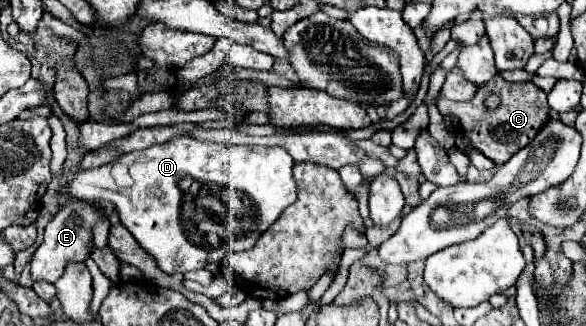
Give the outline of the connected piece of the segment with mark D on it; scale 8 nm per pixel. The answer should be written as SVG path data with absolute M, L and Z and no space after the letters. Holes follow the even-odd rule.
M188 136L174 138L172 142L156 144L144 150L136 150L116 158L114 162L82 170L68 188L62 188L64 194L76 196L80 200L108 200L116 206L120 222L130 230L136 242L156 260L156 264L167 274L200 270L206 262L220 264L220 260L232 250L248 250L256 244L256 238L268 230L278 216L296 200L296 182L290 176L294 166L292 156L286 148L274 146L224 146L214 142L198 142ZM120 166L120 176L124 184L116 184L114 168ZM224 184L236 192L242 192L252 208L256 210L258 220L224 220Z

